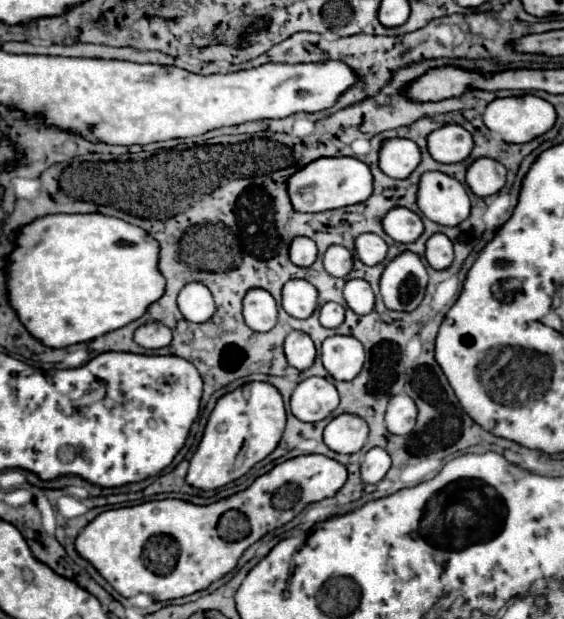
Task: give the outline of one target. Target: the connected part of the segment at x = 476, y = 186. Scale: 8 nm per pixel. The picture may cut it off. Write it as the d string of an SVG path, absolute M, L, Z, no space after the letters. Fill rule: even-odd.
M478 158L466 170L466 184L476 196L492 196L506 184L506 168L494 158Z

